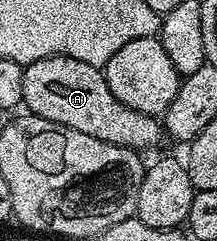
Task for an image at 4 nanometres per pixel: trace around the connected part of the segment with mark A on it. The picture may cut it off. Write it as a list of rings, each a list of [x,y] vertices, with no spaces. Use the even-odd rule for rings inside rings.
[[[53,54],[50,58],[28,63],[23,69],[21,101],[28,113],[67,128],[75,128],[75,132],[87,132],[87,136],[95,136],[95,140],[103,140],[107,144],[146,152],[163,139],[162,123],[154,115],[140,114],[115,100],[111,88],[107,88],[101,66],[92,66],[71,56]]]

